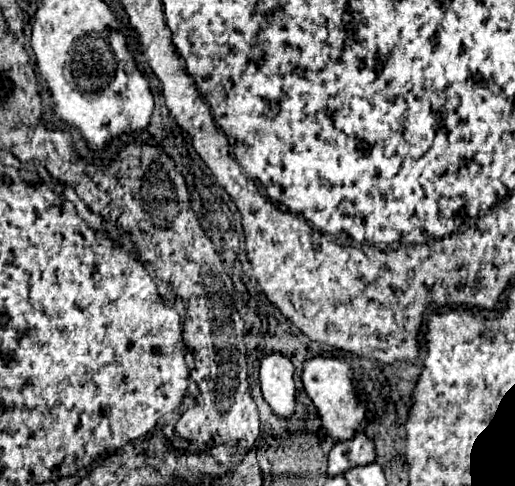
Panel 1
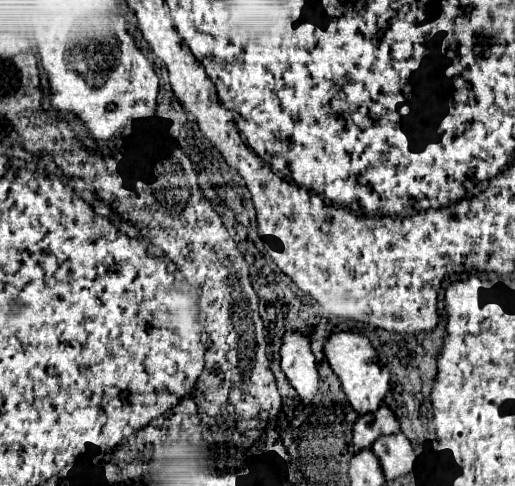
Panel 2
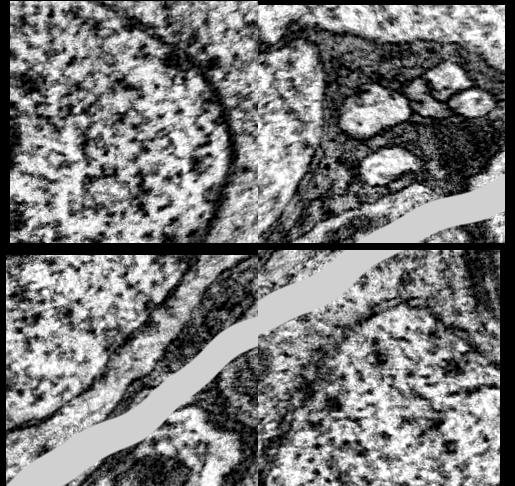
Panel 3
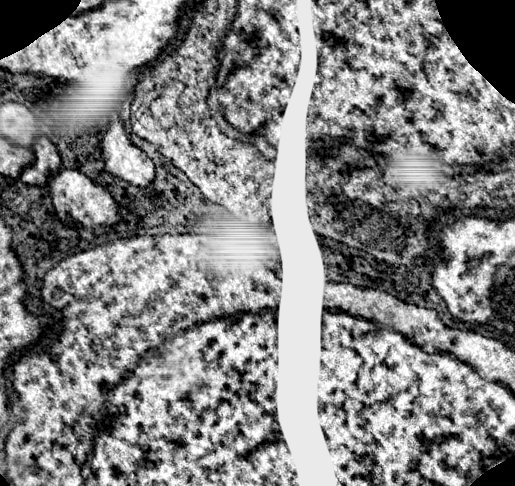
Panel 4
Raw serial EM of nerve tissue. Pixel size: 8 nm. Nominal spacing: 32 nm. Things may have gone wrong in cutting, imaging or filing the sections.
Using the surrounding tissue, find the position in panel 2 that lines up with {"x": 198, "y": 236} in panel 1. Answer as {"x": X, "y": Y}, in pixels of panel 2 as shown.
{"x": 209, "y": 214}

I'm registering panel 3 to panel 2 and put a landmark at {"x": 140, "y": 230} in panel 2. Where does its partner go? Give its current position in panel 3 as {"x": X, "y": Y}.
{"x": 289, "y": 387}

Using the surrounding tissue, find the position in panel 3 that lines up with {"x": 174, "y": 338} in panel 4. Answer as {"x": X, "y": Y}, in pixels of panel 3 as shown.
{"x": 228, "y": 133}

